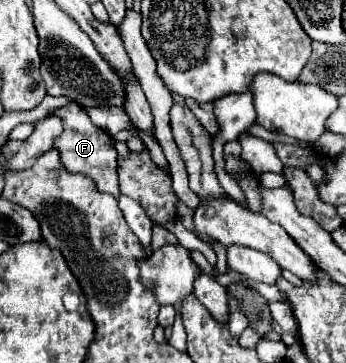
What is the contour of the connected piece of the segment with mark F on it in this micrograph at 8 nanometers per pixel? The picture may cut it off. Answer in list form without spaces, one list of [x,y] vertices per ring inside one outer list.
[[[66,104],[60,110],[52,112],[56,116],[60,116],[64,120],[64,132],[56,138],[54,148],[60,152],[60,160],[66,166],[66,170],[74,172],[74,174],[84,174],[90,176],[98,190],[108,192],[112,196],[120,196],[118,190],[118,174],[116,174],[116,148],[114,148],[114,140],[98,126],[94,126],[88,118],[88,114],[78,106],[78,104]]]

